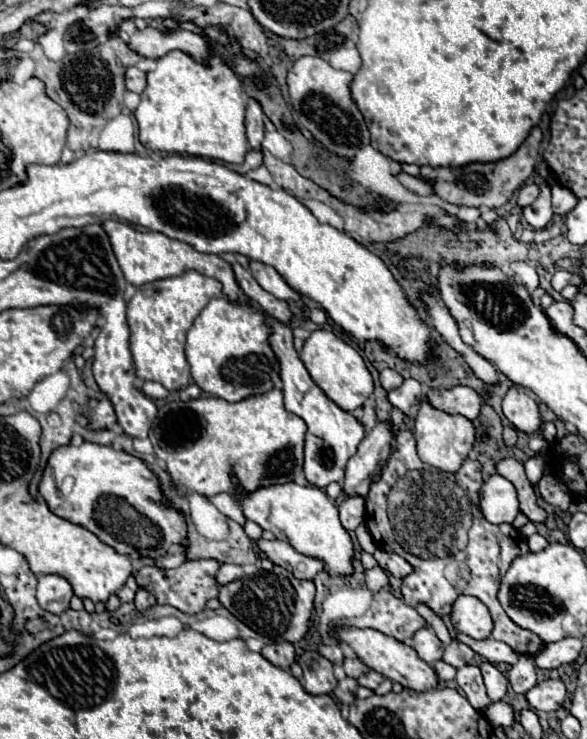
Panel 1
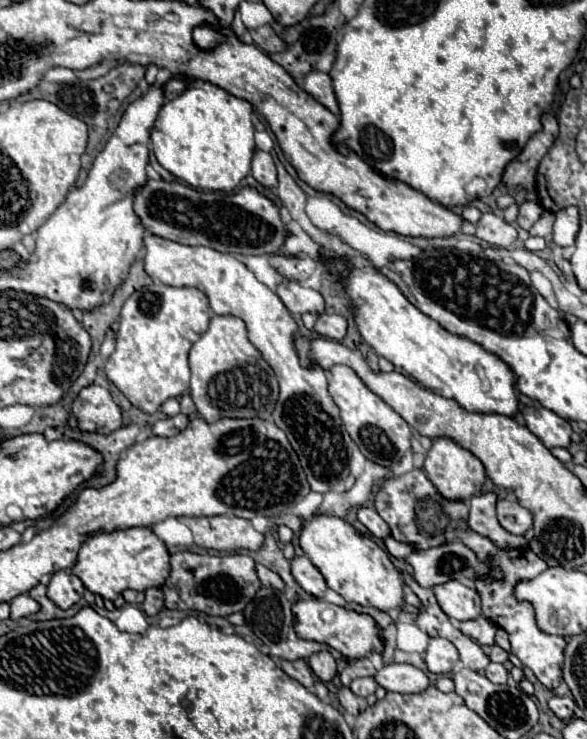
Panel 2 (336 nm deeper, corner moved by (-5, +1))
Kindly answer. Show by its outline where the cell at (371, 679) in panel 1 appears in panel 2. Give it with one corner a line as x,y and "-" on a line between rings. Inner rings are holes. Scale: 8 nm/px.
356,678
356,680
350,684
350,690
352,690
356,696
362,696
362,698
374,694
376,688
378,688
378,684
376,684
374,678

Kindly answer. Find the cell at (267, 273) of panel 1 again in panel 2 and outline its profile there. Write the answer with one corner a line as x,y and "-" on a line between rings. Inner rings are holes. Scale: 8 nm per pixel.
282,282
278,284
276,294
292,314
306,314
306,312
324,314
324,298
316,290
302,288
296,282

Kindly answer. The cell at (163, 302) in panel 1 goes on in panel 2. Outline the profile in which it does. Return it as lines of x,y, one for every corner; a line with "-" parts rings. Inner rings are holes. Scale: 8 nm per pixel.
150,284
134,292
122,306
116,332
116,350
110,354
104,372
108,380
130,400
132,406
154,414
168,398
188,390
188,352
206,330
210,320
208,298
196,288
174,288

